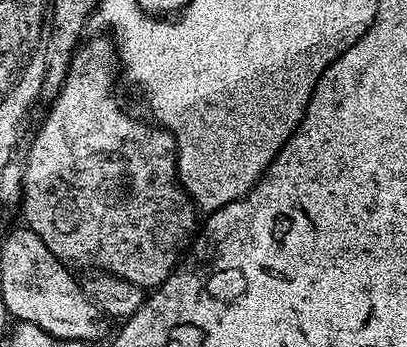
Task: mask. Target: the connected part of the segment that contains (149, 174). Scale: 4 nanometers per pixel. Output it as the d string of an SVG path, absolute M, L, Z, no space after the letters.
M94 38L91 42L83 41L74 51L70 60L70 72L66 75L62 90L49 103L50 115L43 120L42 127L39 128L38 135L35 136L34 143L30 146L30 155L24 158L26 171L24 172L24 184L22 185L20 211L22 210L23 216L26 217L25 225L32 232L36 232L36 236L40 236L40 240L44 240L46 247L63 262L67 264L75 262L78 266L94 266L90 268L97 268L107 274L114 274L117 278L123 278L137 286L157 288L166 281L169 274L174 273L174 267L178 265L180 255L187 249L188 238L186 242L186 233L194 226L196 207L190 195L179 185L178 160L173 134L161 125L151 124L149 121L147 121L148 123L141 122L140 119L125 114L118 107L118 102L114 99L114 62L116 66L116 54L111 43L107 42L102 38Z

